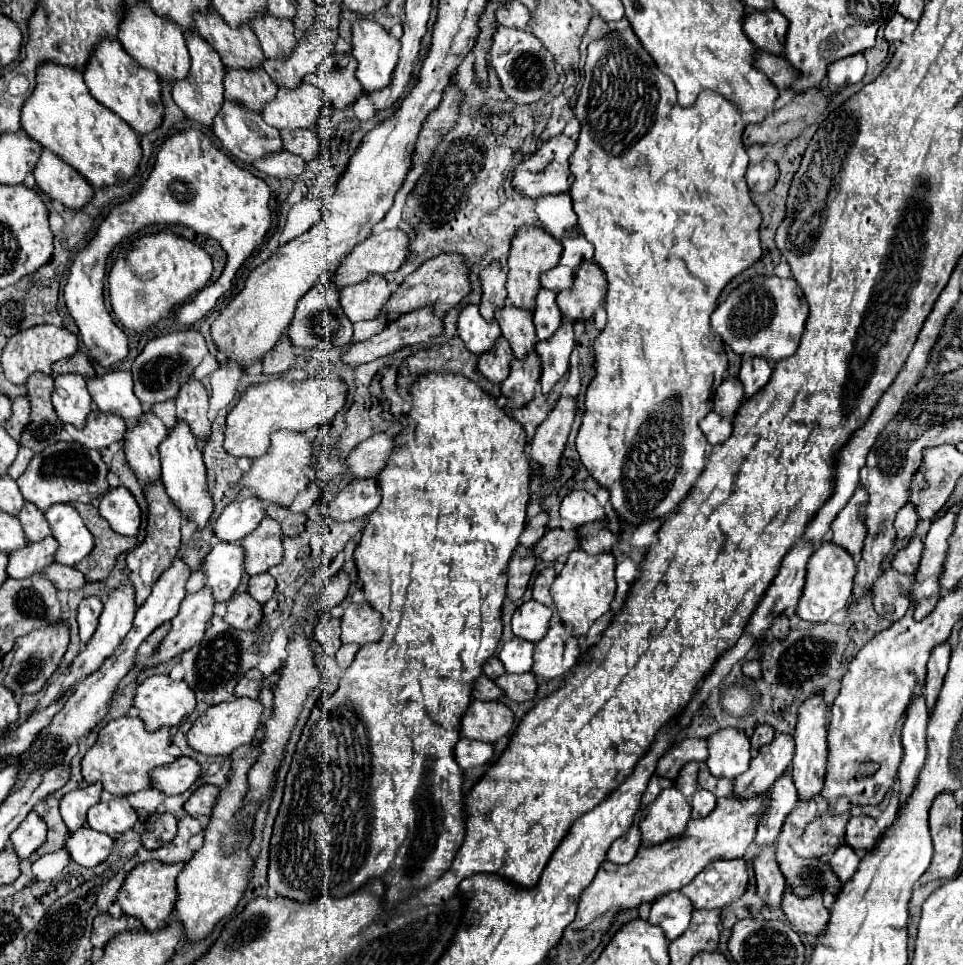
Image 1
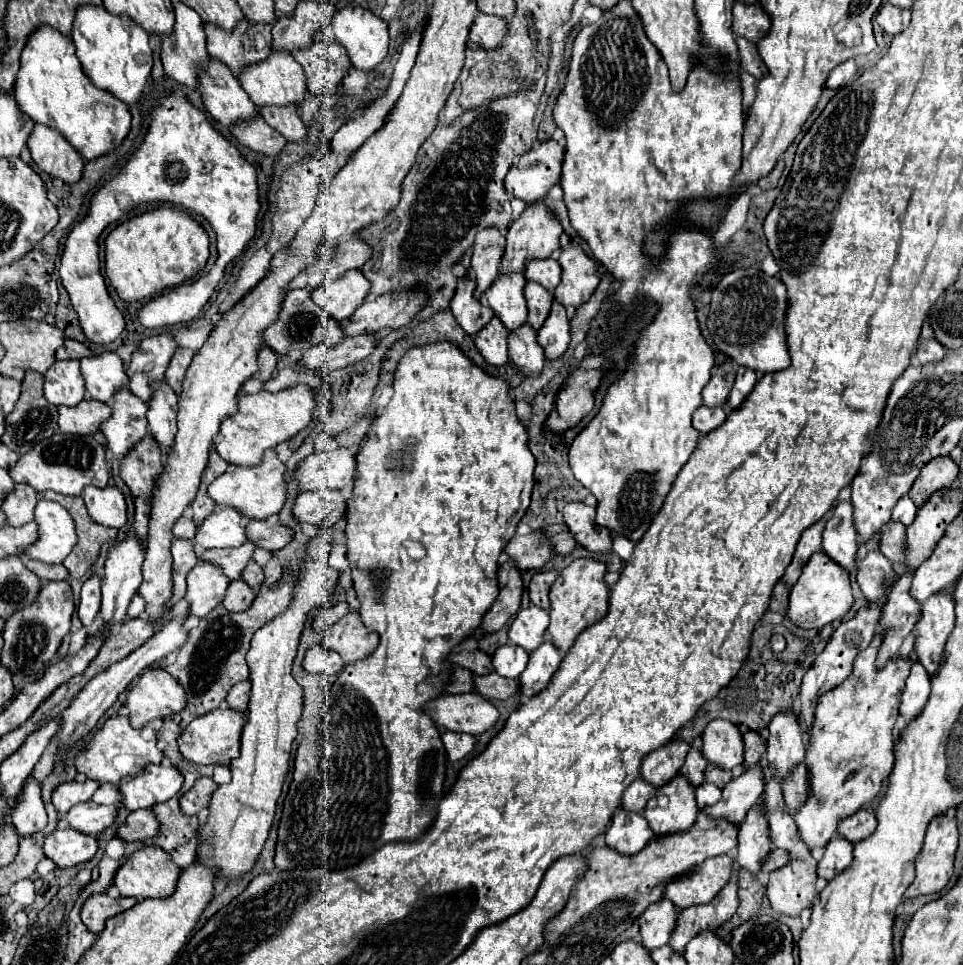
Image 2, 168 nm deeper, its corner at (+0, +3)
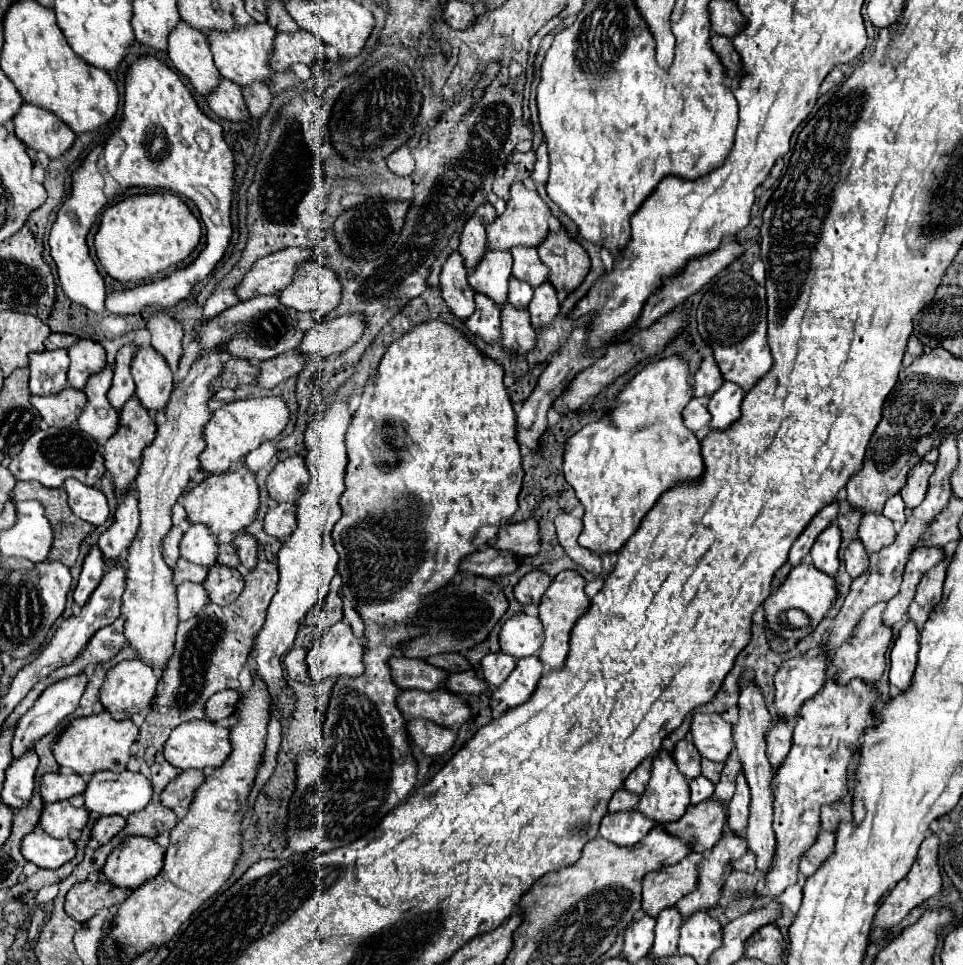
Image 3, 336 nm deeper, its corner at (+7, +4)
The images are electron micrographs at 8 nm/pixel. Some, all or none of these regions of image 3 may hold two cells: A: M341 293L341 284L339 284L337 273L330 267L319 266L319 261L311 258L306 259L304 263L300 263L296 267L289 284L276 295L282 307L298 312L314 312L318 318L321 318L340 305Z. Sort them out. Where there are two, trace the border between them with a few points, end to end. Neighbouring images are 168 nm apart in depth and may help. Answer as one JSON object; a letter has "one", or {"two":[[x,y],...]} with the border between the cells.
{"A":"one"}

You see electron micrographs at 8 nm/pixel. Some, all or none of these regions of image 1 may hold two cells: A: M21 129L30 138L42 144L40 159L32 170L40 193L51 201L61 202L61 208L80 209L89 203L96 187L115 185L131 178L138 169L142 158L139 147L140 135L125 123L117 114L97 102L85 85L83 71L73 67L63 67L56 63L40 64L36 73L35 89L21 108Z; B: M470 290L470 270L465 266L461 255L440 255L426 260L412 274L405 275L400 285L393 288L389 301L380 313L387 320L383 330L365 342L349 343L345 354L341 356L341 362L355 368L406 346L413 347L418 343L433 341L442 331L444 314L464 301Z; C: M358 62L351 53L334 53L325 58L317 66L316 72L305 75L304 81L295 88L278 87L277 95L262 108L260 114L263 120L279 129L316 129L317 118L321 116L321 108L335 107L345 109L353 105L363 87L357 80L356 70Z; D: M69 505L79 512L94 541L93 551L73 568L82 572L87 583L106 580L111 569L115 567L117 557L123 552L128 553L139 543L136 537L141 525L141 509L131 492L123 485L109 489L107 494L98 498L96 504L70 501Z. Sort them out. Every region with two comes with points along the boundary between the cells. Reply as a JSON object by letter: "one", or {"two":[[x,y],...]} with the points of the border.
{"A":{"two":[[42,147],[54,151],[63,160],[72,165],[89,184],[95,187]]},"B":{"two":[[441,317],[429,306],[424,306],[404,314],[393,315],[387,320]]},"C":{"two":[[303,81],[314,85],[328,105]]},"D":{"two":[[96,503],[98,513],[115,531],[122,535],[135,537]]}}

